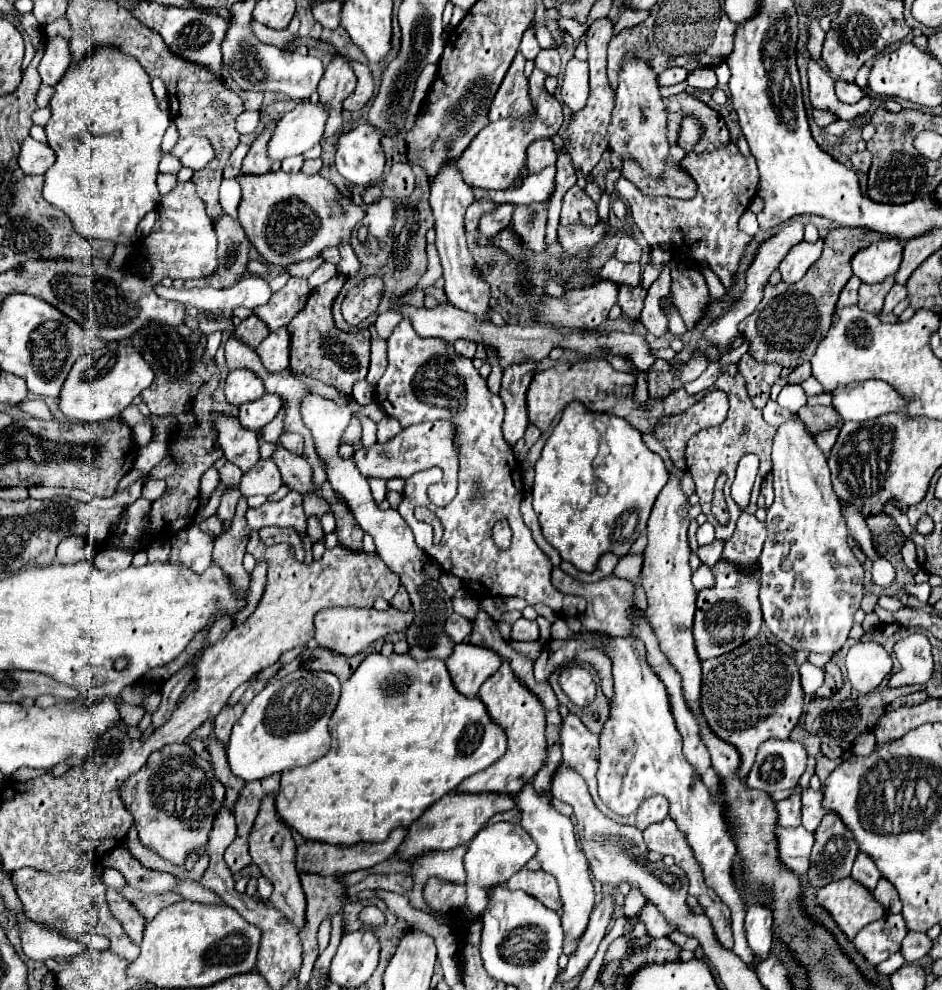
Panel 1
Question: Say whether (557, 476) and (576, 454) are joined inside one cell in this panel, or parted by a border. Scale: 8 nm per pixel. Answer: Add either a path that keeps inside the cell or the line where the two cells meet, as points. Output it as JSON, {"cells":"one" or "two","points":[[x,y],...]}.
{"cells":"one","points":[[569,468]]}

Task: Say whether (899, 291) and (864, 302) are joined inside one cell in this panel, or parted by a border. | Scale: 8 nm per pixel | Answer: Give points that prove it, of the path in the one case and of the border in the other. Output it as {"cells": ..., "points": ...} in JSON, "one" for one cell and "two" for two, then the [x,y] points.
{"cells":"two","points":[[881,315],[886,294],[892,289],[892,286],[894,286],[894,284],[896,283]]}

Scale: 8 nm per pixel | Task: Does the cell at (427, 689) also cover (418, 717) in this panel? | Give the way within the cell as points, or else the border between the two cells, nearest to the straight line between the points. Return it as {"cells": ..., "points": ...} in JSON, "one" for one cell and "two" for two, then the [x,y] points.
{"cells":"one","points":[[429,703]]}

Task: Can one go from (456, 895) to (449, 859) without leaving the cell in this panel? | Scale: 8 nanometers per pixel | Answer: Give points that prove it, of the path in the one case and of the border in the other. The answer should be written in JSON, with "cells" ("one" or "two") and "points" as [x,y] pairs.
{"cells":"two","points":[[434,911],[424,900],[424,886],[430,878],[439,878],[452,884],[465,885]]}

